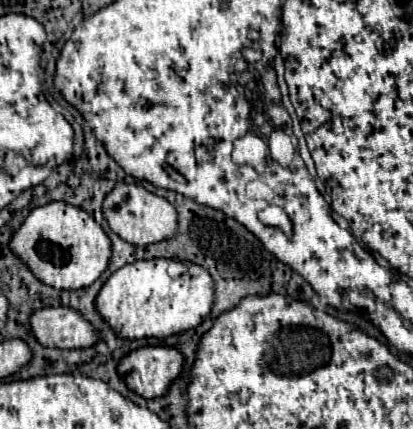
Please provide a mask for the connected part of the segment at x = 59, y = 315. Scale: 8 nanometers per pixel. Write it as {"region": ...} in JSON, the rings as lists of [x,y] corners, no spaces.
{"region":[[[41,308],[29,316],[29,332],[47,348],[87,348],[95,344],[97,334],[71,308]]]}

